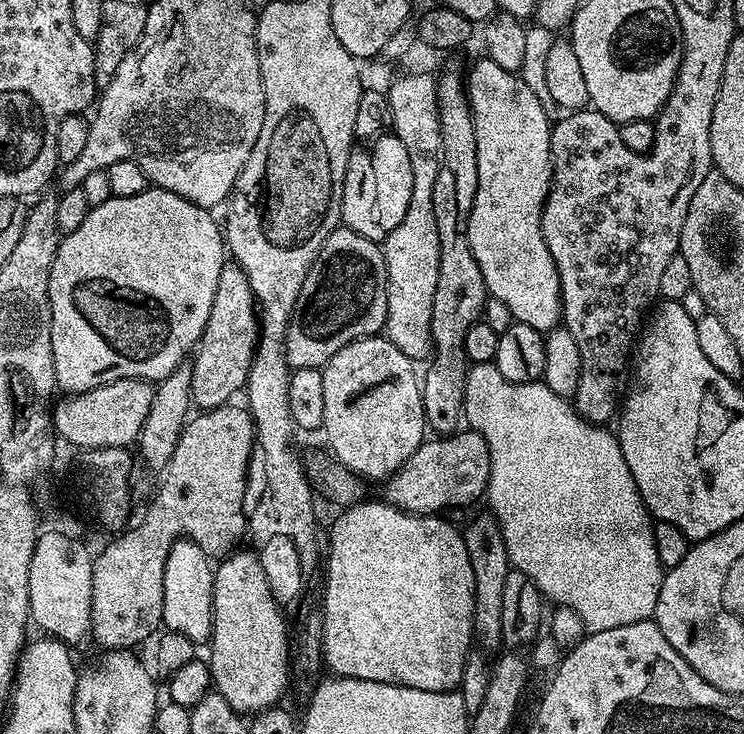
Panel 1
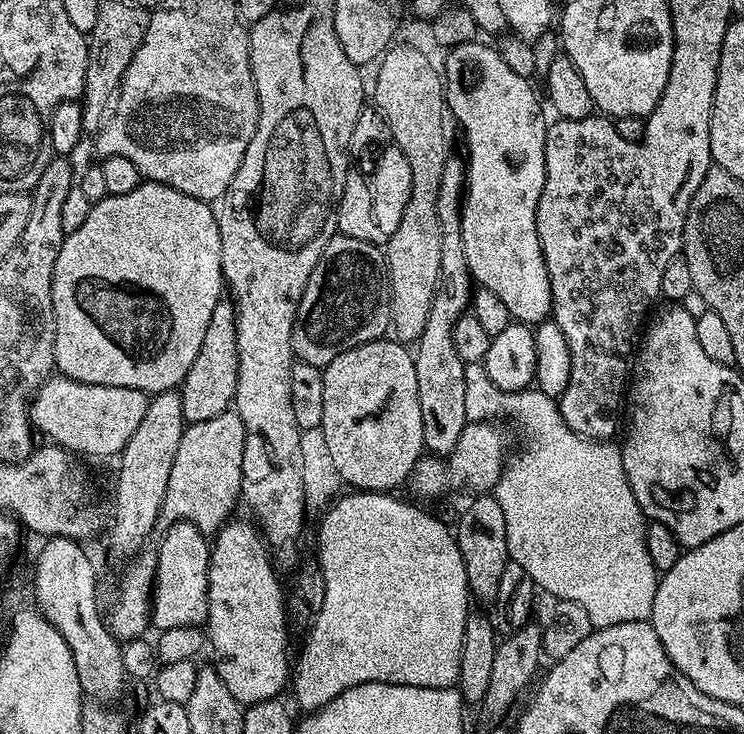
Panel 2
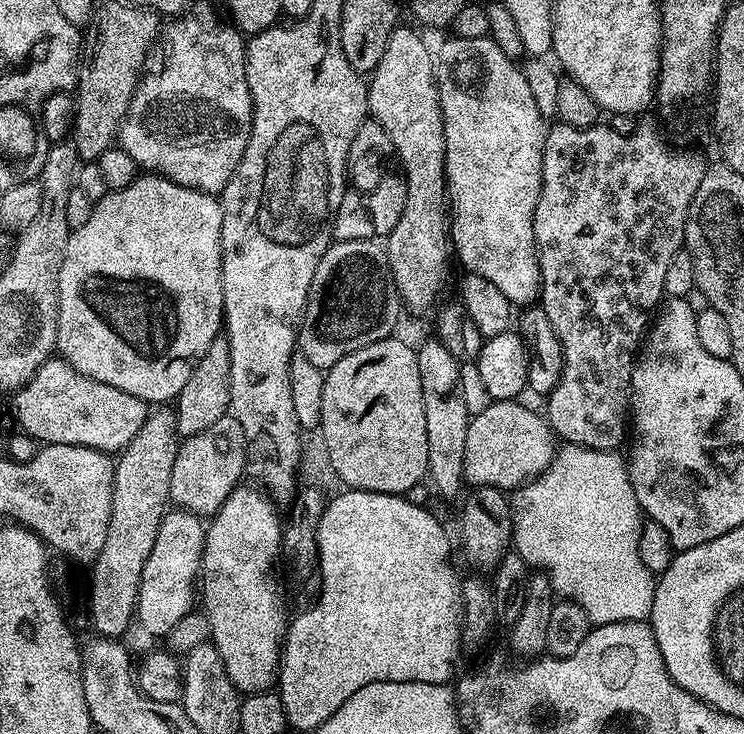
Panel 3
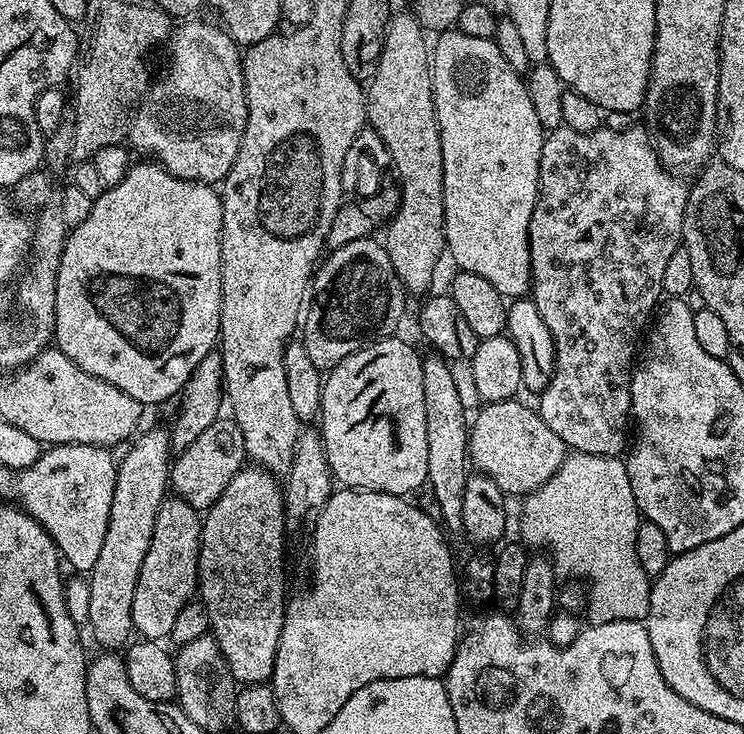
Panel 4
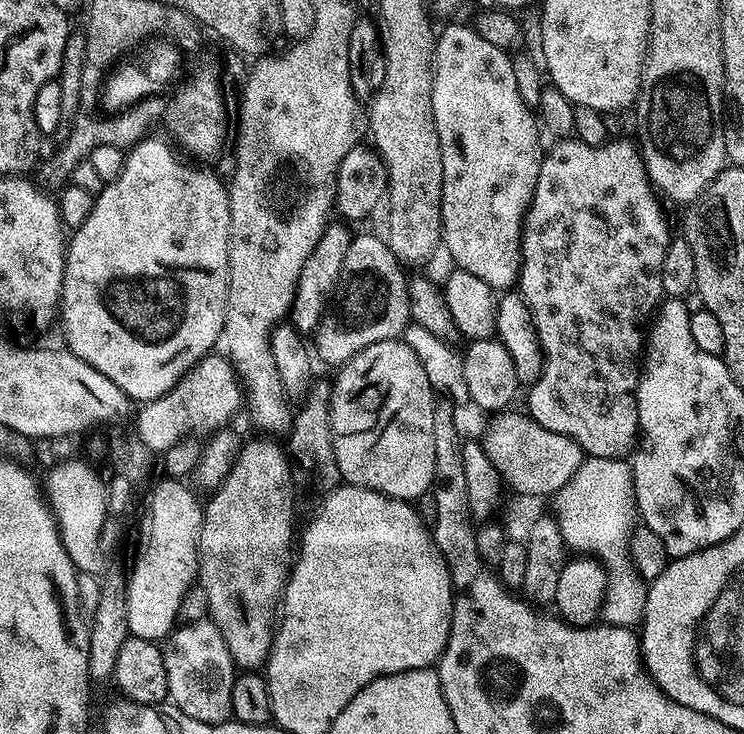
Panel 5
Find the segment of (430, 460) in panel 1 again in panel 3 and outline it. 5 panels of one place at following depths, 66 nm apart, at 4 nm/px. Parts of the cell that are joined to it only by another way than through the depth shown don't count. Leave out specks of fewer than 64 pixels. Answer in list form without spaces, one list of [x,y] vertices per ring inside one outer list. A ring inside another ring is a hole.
[[[516,400],[489,402],[486,410],[475,413],[468,421],[466,452],[464,454],[464,479],[478,488],[515,490],[529,478],[535,478],[547,468],[558,448],[554,446],[554,433],[543,415],[531,412],[526,405]]]

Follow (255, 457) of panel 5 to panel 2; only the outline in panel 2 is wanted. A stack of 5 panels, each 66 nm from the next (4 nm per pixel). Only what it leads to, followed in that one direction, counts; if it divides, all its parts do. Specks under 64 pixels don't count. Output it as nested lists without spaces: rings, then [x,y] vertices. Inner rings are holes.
[[[237,518],[229,519],[228,523],[224,525],[223,528],[220,529],[219,532],[215,533],[214,539],[210,544],[210,551],[208,553],[208,618],[206,621],[206,640],[210,645],[210,652],[212,648],[212,660],[211,663],[214,665],[216,673],[220,675],[222,678],[222,682],[226,682],[226,690],[230,690],[230,694],[234,694],[234,698],[241,704],[241,706],[247,706],[253,704],[254,702],[262,702],[263,700],[275,700],[277,697],[281,695],[280,691],[285,691],[286,685],[290,680],[290,656],[288,660],[288,635],[290,635],[290,629],[288,626],[288,622],[286,619],[286,592],[285,589],[280,589],[280,580],[276,577],[276,572],[278,573],[277,565],[274,563],[273,557],[270,555],[270,549],[261,533],[257,531],[254,527],[253,521],[251,519],[248,520],[236,520]]]

